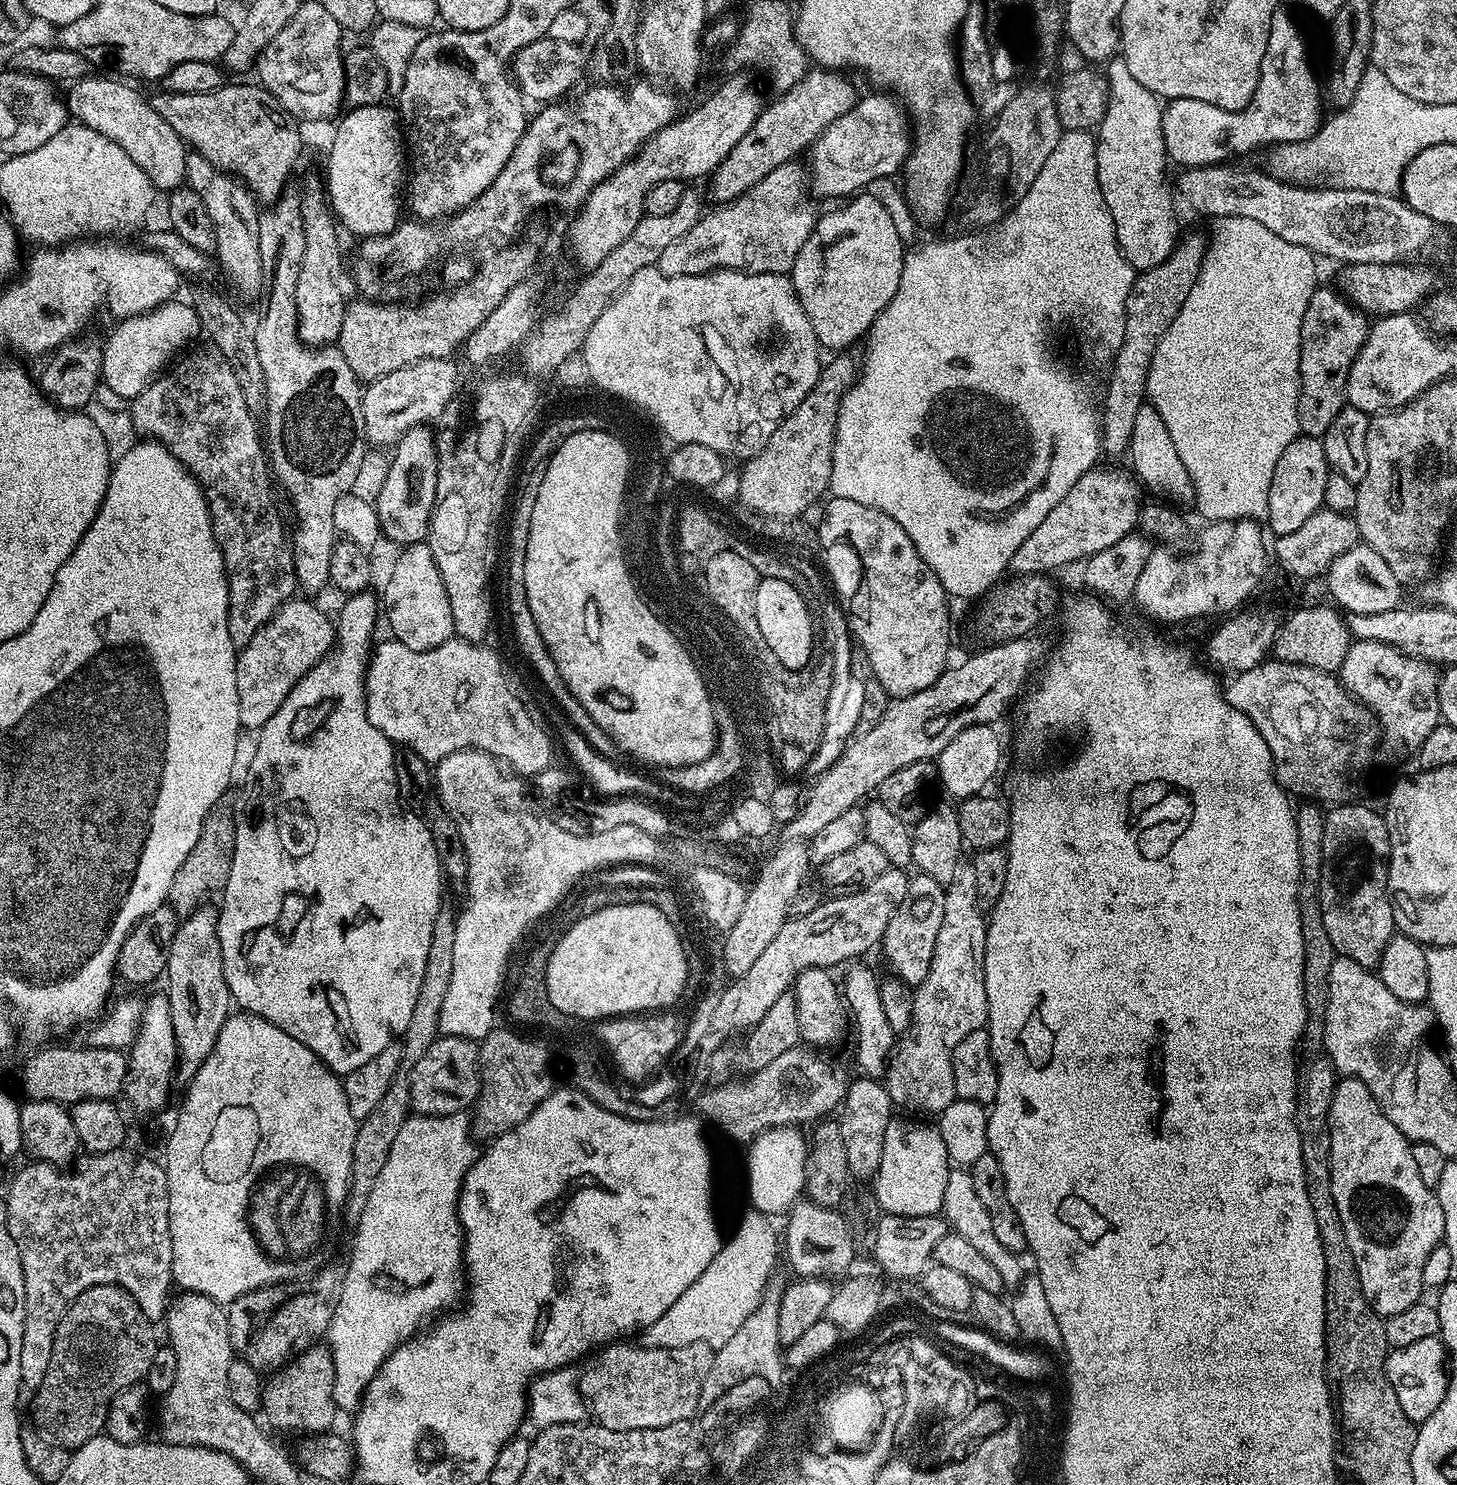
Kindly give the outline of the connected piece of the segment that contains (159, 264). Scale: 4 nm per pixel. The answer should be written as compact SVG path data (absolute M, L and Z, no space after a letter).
M120 248L108 256L104 264L104 276L108 279L108 288L112 291L112 298L108 308L116 318L141 316L144 312L151 312L161 304L167 304L176 292L178 273L159 251L143 252L140 248Z

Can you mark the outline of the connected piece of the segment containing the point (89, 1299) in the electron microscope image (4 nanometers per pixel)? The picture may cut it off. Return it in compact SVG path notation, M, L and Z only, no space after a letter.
M116 1284L90 1286L78 1298L70 1302L58 1330L54 1330L54 1354L50 1354L50 1366L46 1366L46 1378L42 1386L34 1389L32 1416L35 1427L39 1428L49 1440L55 1440L63 1448L75 1450L90 1442L105 1431L107 1414L115 1396L127 1388L133 1388L143 1381L146 1370L158 1347L153 1321L142 1314L133 1296Z

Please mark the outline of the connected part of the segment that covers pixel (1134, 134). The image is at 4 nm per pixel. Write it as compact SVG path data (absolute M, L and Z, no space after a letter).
M1122 56L1112 57L1104 69L1104 77L1108 83L1107 114L1103 118L1097 133L1096 141L1096 173L1099 189L1102 190L1103 201L1110 210L1111 220L1115 226L1115 236L1120 251L1127 258L1128 264L1138 272L1152 269L1166 260L1176 247L1180 237L1178 216L1174 208L1176 198L1166 174L1168 167L1165 139L1162 138L1163 107L1159 97L1146 90L1130 73Z

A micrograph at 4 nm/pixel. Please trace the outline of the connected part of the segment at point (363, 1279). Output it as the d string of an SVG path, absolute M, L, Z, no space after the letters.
M456 1112L453 1116L412 1114L402 1126L402 1130L398 1130L398 1138L394 1138L394 1146L390 1146L388 1151L386 1166L382 1166L382 1171L378 1173L378 1178L374 1182L374 1190L370 1190L370 1198L366 1198L366 1210L362 1210L362 1214L355 1221L356 1237L352 1240L352 1257L346 1260L346 1278L342 1282L342 1298L338 1298L334 1318L326 1333L326 1344L332 1353L332 1361L334 1362L334 1399L336 1399L337 1409L359 1409L364 1394L368 1391L368 1383L372 1381L376 1371L386 1362L388 1355L400 1345L407 1344L421 1331L419 1328L424 1324L424 1316L436 1316L443 1308L448 1308L455 1302L456 1283L459 1282L460 1276L462 1280L462 1227L458 1211L460 1192L465 1176L478 1155L478 1147L476 1148L475 1142L477 1143L470 1131L469 1117L462 1112Z

